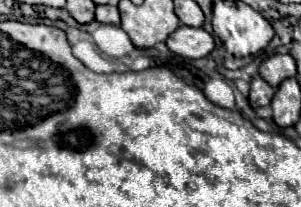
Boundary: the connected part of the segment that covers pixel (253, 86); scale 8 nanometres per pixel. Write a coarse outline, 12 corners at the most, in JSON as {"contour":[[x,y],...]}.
{"contour":[[262,79],[250,81],[250,105],[270,105],[274,89]]}

